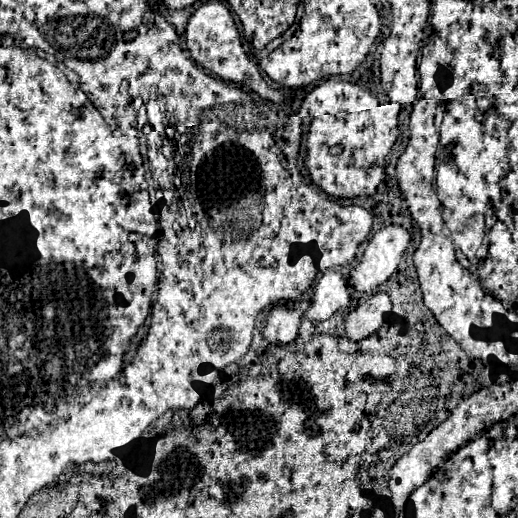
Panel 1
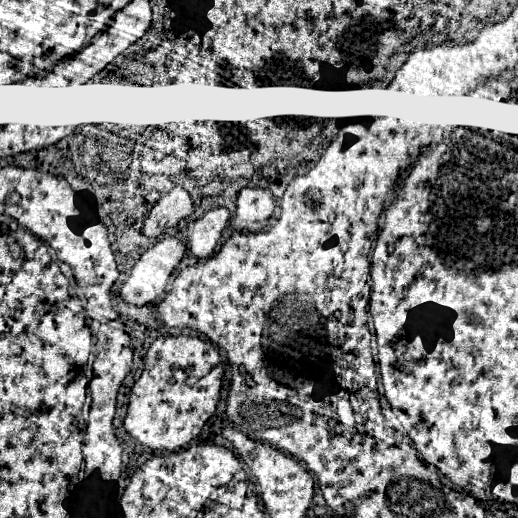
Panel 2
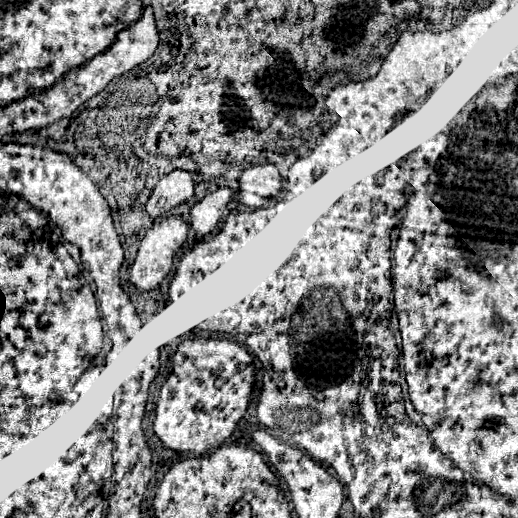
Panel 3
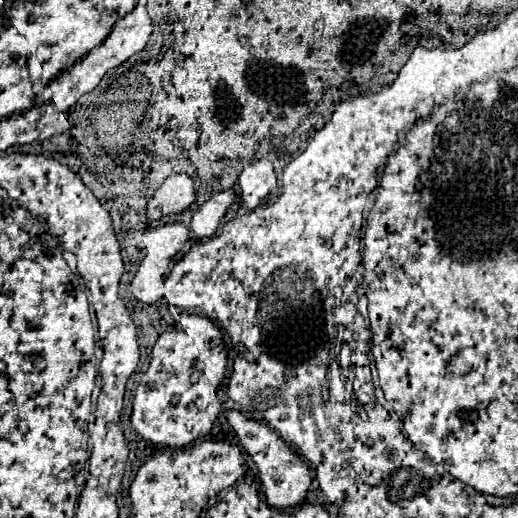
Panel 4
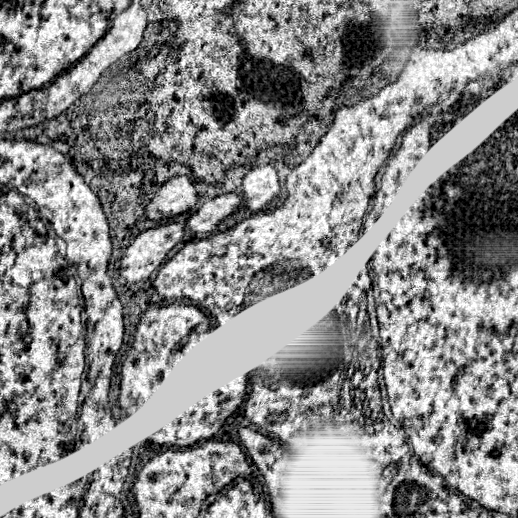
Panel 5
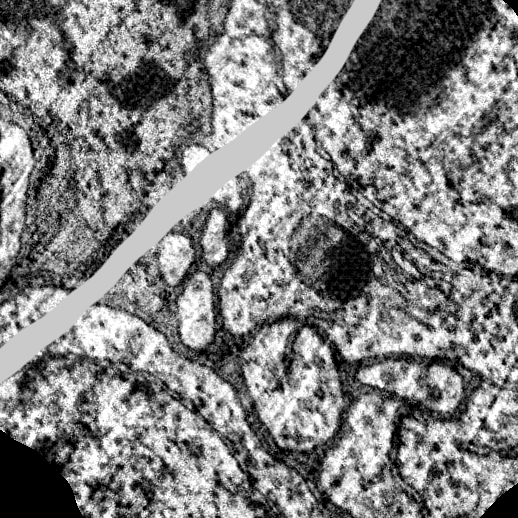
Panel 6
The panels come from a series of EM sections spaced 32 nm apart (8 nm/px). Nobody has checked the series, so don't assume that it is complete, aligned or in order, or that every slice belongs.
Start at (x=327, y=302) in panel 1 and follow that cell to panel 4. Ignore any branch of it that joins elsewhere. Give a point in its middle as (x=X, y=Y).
(x=204, y=223)

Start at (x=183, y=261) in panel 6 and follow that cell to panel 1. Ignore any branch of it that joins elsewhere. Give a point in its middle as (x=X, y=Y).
(x=374, y=311)

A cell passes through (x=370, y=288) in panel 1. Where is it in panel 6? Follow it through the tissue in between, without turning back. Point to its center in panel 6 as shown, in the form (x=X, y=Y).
(x=195, y=313)

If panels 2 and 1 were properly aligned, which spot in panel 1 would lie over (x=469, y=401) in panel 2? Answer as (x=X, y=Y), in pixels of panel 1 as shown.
(x=33, y=134)

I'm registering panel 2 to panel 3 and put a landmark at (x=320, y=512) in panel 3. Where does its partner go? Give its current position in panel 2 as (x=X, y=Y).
(x=290, y=506)

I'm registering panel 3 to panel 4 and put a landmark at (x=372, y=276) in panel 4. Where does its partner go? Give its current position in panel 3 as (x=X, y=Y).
(x=402, y=296)

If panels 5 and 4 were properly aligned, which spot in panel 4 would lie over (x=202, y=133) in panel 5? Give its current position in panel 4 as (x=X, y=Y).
(x=205, y=134)

